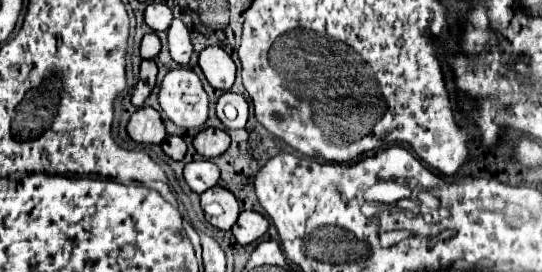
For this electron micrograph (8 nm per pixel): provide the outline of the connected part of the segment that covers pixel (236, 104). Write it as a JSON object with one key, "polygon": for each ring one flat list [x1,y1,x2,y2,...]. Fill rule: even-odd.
{"polygon":[[225,92,217,100,217,116,227,128,245,128,249,116,247,100,241,94]]}

